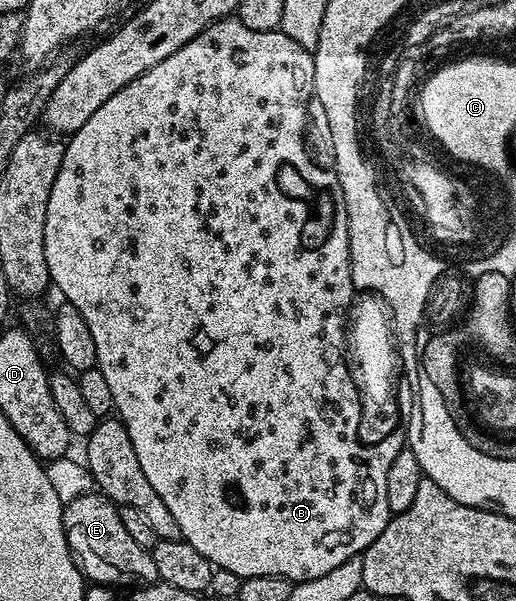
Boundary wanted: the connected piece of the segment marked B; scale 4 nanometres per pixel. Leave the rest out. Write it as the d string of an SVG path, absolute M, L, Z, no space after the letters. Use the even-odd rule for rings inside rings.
M223 19L213 21L208 28L200 31L180 51L172 51L168 59L160 59L156 67L144 71L132 83L125 85L84 127L80 127L75 133L69 134L65 142L66 150L64 159L60 163L60 171L56 175L56 183L52 183L52 191L48 195L48 211L46 212L46 222L44 223L44 259L48 263L48 275L53 288L59 289L63 293L65 304L76 307L80 315L84 315L84 323L88 323L88 331L92 331L92 343L96 343L96 359L98 368L108 382L108 388L112 391L114 408L117 416L122 422L122 426L128 431L128 439L132 439L132 447L136 447L136 459L140 459L140 468L143 469L148 483L152 483L152 491L164 499L164 507L172 511L176 518L176 523L180 523L182 532L181 540L192 543L204 559L208 559L210 564L232 571L232 575L237 577L251 577L252 575L272 575L273 577L283 577L292 583L306 580L318 579L334 567L339 567L345 560L352 559L366 552L367 547L378 538L380 531L390 522L392 516L388 507L388 465L392 459L407 444L405 432L394 432L383 442L375 445L363 445L357 435L360 427L361 397L357 393L352 375L349 373L347 365L347 320L351 308L351 302L356 297L352 271L350 270L350 240L348 239L348 223L346 222L346 209L342 205L342 188L338 182L338 177L333 168L321 169L316 162L310 158L310 153L306 150L306 141L302 138L302 132L306 129L306 112L312 109L312 98L314 97L314 58L311 50L300 47L288 35L281 31L265 33L264 31L248 31L244 23L237 19Z

